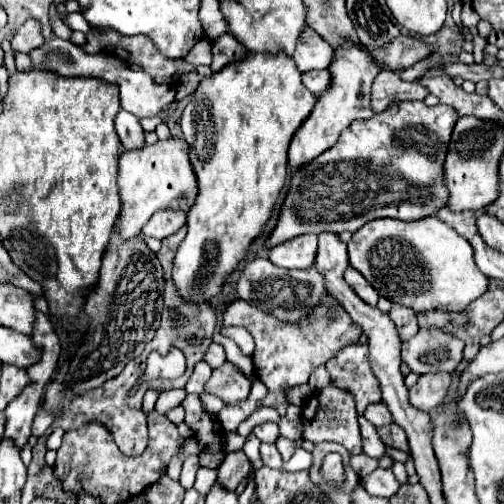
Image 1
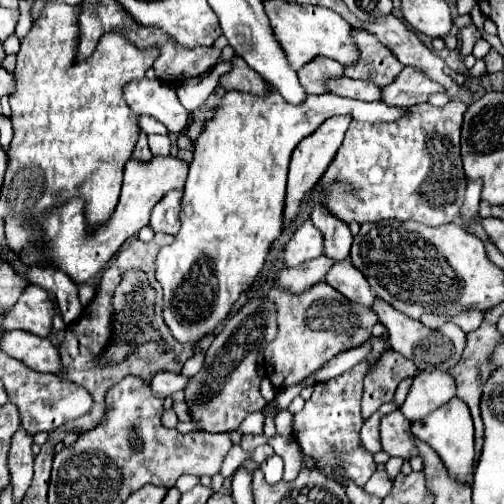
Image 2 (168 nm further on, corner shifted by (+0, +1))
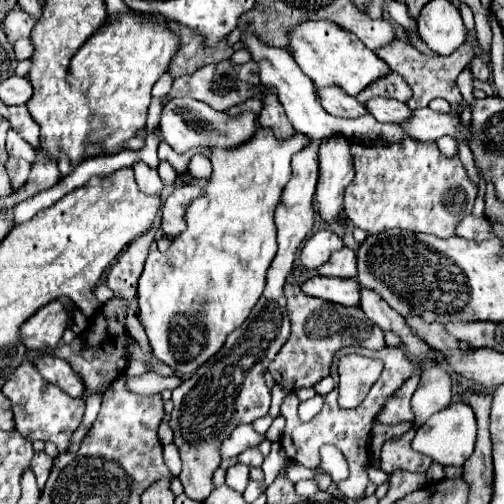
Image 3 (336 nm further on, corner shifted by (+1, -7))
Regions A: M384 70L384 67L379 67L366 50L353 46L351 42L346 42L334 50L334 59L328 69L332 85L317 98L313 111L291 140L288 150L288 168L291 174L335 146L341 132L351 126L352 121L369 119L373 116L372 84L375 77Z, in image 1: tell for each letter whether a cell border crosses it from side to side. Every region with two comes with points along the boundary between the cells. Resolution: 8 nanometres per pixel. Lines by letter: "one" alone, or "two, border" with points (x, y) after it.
A: one

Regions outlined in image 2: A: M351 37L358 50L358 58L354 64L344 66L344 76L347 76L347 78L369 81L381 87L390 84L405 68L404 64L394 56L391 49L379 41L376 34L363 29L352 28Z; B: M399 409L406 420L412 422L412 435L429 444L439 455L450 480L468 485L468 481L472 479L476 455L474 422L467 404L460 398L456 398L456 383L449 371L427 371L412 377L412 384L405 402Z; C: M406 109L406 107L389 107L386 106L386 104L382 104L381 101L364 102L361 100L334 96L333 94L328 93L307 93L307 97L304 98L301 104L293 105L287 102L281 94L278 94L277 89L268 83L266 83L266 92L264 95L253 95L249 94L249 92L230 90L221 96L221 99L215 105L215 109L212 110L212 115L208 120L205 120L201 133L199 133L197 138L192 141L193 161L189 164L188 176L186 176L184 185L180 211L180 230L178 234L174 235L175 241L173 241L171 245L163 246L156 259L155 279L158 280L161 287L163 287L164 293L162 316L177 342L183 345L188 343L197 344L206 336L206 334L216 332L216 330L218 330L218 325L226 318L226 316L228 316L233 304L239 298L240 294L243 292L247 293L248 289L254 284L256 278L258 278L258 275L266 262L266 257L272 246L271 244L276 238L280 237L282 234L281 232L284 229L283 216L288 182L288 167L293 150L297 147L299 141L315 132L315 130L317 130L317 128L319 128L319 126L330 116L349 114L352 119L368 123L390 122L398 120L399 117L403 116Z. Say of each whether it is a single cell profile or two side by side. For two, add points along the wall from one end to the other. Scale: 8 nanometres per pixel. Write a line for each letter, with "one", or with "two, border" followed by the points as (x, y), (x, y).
A: one
B: two, border (455, 397), (451, 397), (439, 407), (436, 407), (412, 423)
C: one

